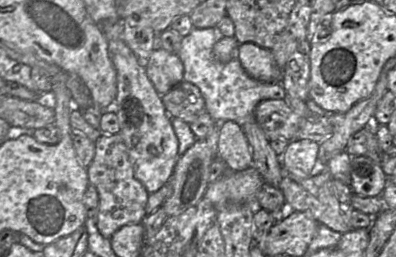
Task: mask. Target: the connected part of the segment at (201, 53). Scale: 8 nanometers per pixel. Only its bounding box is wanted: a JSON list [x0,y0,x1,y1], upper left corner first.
[177,27,285,127]

